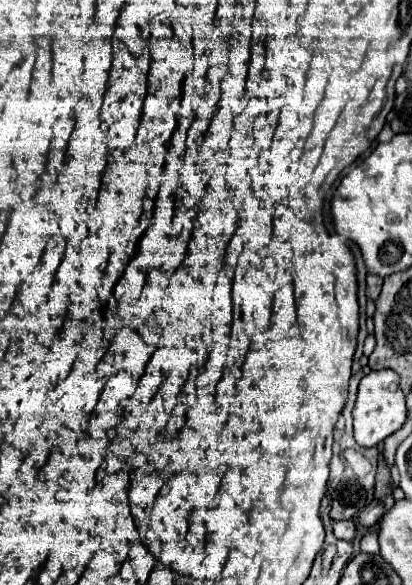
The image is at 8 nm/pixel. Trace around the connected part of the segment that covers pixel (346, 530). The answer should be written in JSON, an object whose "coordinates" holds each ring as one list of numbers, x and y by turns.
{"coordinates":[[343,520,343,522,335,522,333,524,335,536,341,540,352,541,357,536,357,524,353,520]]}

